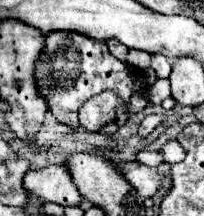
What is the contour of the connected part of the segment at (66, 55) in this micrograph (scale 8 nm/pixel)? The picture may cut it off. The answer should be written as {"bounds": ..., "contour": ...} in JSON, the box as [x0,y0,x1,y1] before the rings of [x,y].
{"bounds":[37,31,145,127],"contour":[[[73,31],[47,33],[45,55],[41,55],[41,61],[37,63],[37,85],[41,85],[41,91],[45,93],[49,109],[55,113],[55,117],[71,127],[79,125],[77,109],[81,103],[105,89],[113,89],[119,93],[119,97],[123,97],[123,101],[129,101],[133,91],[145,91],[141,73],[113,57],[105,47],[105,41],[95,41]]]}

